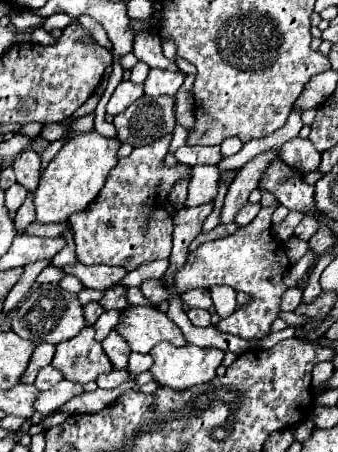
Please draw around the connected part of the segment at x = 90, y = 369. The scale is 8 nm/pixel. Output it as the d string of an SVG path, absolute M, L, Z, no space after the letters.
M84 328L72 340L64 340L56 346L52 366L64 372L64 378L76 382L96 380L100 374L112 372L112 362L108 360L100 342L94 340L94 328Z

